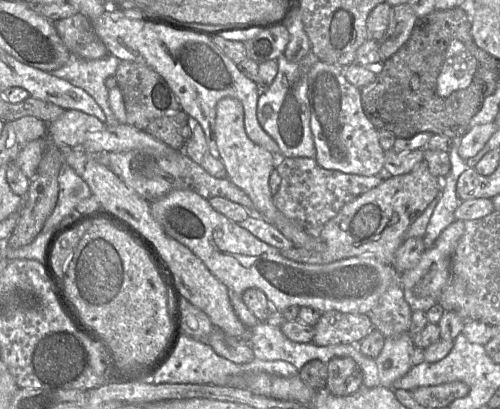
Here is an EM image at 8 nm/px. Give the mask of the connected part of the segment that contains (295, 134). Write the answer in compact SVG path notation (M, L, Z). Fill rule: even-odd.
M312 54L298 62L279 56L278 72L267 89L262 89L257 104L257 119L262 129L277 143L282 156L315 158L316 148L310 127L311 111L308 99L308 74L314 63ZM270 106L272 114L266 117L264 107Z

